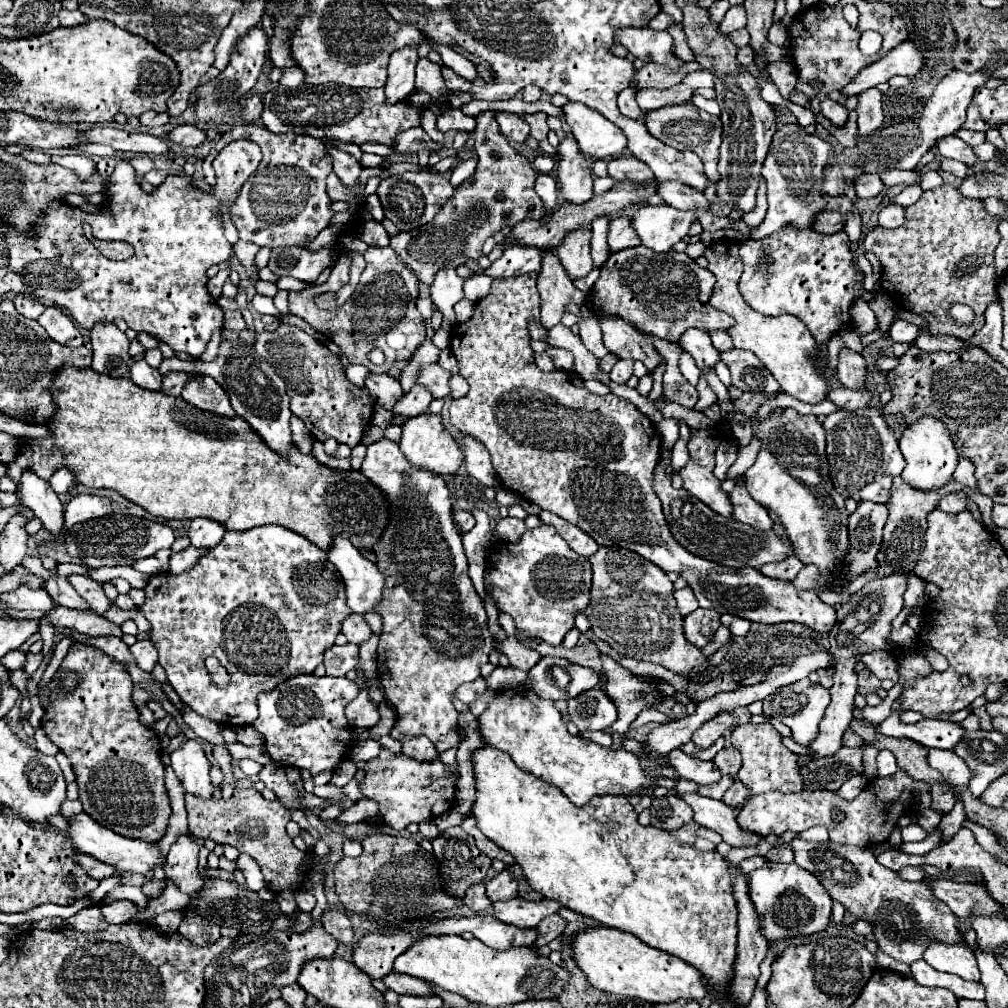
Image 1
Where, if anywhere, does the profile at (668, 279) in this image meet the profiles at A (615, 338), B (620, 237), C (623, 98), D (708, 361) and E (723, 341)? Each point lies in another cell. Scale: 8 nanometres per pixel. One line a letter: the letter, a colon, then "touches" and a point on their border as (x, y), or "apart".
A: touches (625, 321)
B: touches (625, 248)
C: apart
D: touches (691, 328)
E: touches (717, 329)

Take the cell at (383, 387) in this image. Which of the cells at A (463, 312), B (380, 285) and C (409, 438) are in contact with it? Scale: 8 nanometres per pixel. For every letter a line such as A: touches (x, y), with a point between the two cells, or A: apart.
A: apart
B: touches (377, 373)
C: apart

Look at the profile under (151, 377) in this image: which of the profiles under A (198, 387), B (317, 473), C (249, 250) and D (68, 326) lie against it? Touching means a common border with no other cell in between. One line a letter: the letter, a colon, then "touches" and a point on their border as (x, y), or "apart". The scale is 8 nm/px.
A: apart
B: touches (141, 386)
C: apart
D: apart

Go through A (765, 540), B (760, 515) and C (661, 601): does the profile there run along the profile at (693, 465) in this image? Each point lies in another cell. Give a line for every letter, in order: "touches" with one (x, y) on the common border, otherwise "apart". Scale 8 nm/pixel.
A: touches (705, 504)
B: touches (731, 505)
C: apart

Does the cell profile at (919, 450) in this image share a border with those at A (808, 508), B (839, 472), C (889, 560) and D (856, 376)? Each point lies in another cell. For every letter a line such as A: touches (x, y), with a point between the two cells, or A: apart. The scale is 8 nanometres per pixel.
A: apart
B: touches (902, 456)
C: touches (922, 489)
D: apart

